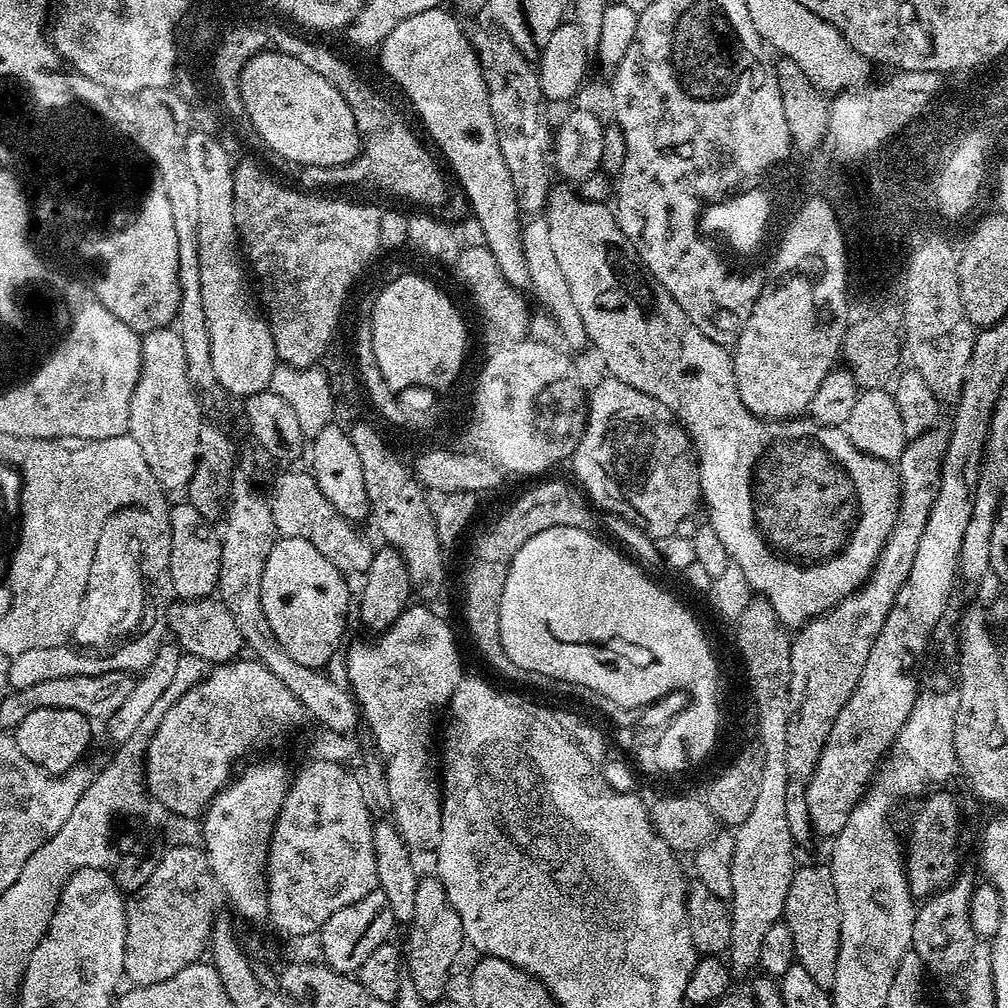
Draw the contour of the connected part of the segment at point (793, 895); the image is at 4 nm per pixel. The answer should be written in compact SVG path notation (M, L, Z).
M810 864L806 868L800 866L795 869L789 893L786 894L782 922L790 926L796 963L802 966L802 970L817 986L831 986L840 949L840 907L831 867L819 868L816 864Z

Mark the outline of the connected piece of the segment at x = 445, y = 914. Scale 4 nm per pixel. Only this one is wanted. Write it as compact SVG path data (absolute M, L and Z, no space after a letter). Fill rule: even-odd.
M435 875L424 876L418 882L418 895L414 901L414 918L412 919L408 932L408 948L406 944L406 976L412 979L412 988L420 1000L425 1000L428 1006L435 1005L436 1001L445 999L444 987L448 984L448 974L452 970L452 963L460 952L460 947L465 947L464 931L462 922L450 906L450 900L446 898L446 890L442 882Z

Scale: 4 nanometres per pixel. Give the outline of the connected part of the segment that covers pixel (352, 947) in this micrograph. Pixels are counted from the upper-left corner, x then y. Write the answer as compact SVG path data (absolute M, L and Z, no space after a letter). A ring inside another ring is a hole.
M378 890L371 892L364 900L342 906L338 914L330 914L330 918L326 918L319 930L320 948L324 951L323 963L336 972L355 974L362 962L370 958L371 952L378 950L378 946L389 943L391 936L388 935L396 927L397 922L390 910L390 902L386 899L386 894Z

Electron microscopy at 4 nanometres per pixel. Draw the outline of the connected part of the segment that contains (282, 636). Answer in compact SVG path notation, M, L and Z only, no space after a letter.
M302 537L277 539L263 560L259 605L272 623L271 631L302 666L323 669L323 664L335 654L348 616L347 582L334 562Z

